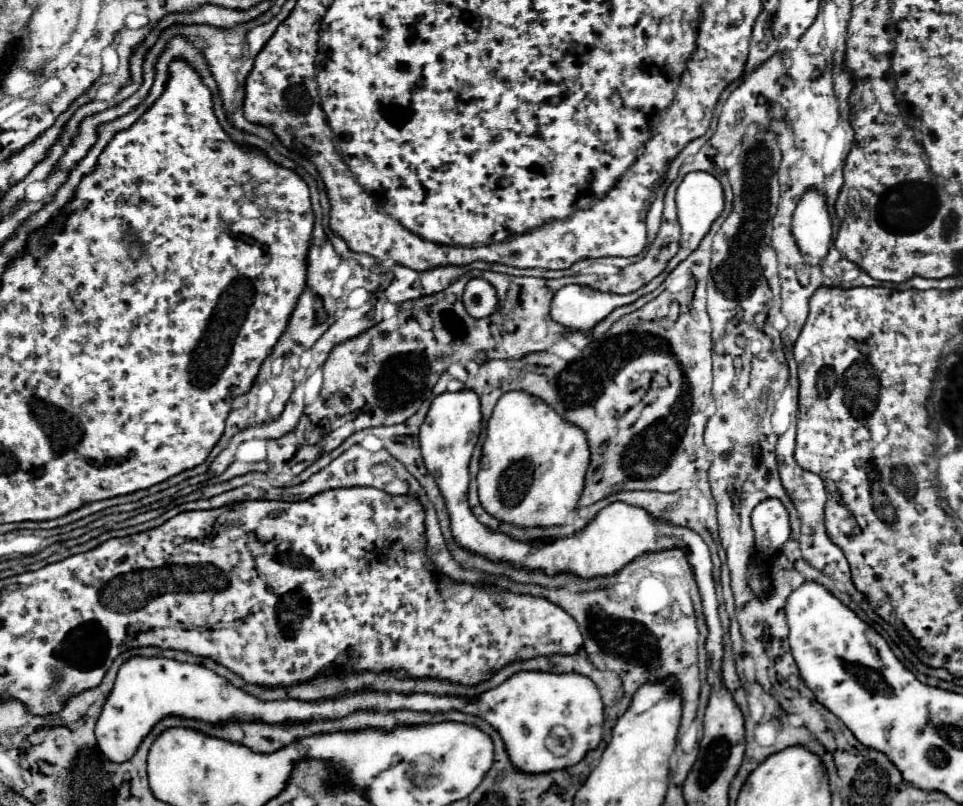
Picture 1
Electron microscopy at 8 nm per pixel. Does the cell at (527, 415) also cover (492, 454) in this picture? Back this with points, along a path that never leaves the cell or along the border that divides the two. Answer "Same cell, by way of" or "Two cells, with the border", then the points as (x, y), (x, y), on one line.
Same cell, by way of (518, 443)

